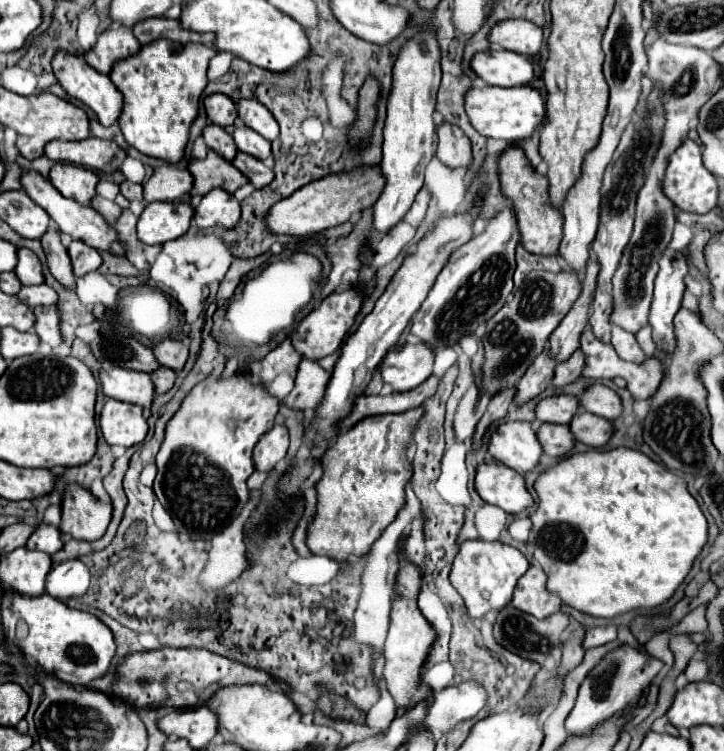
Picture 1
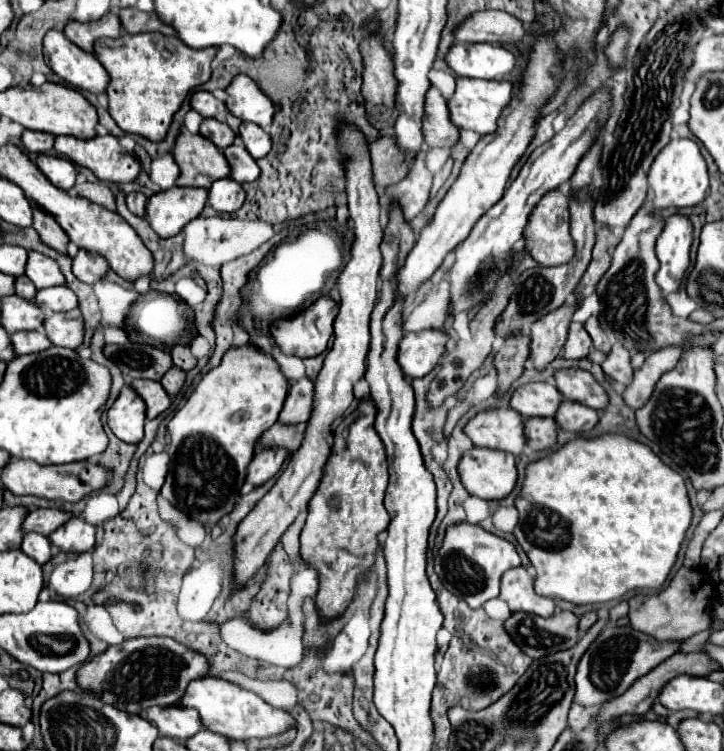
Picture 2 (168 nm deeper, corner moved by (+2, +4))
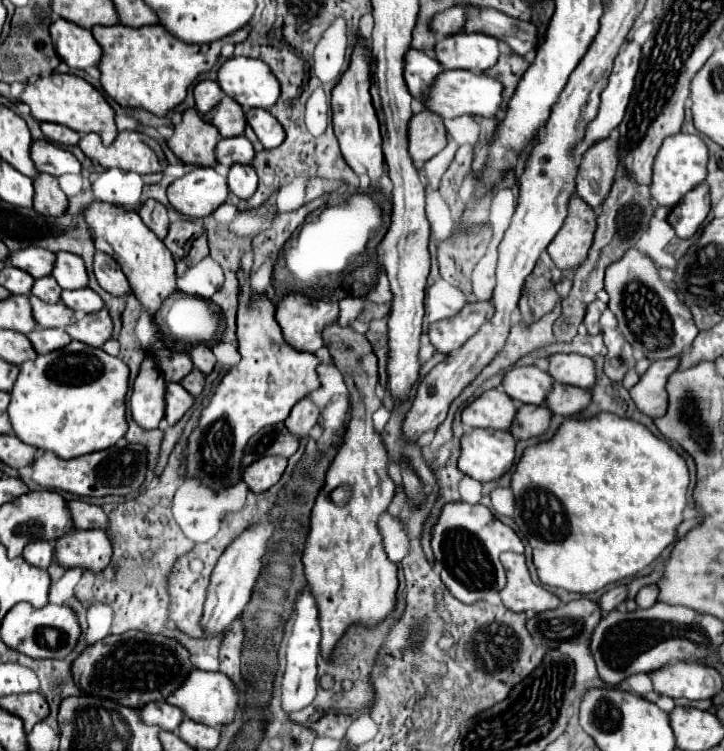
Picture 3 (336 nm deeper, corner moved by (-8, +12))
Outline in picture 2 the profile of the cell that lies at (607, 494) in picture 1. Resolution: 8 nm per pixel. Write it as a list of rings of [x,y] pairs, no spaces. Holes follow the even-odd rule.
[[[603,435],[603,437],[595,437],[595,439],[573,439],[567,445],[563,445],[559,451],[553,451],[547,457],[539,459],[537,463],[527,465],[523,491],[521,491],[521,497],[515,501],[515,507],[519,511],[519,523],[517,523],[513,535],[537,571],[537,579],[535,579],[537,595],[571,601],[575,605],[609,603],[609,601],[621,599],[623,595],[627,595],[629,591],[635,591],[635,589],[659,589],[665,583],[665,579],[669,577],[669,573],[677,561],[677,553],[681,549],[685,533],[693,521],[693,509],[691,509],[691,503],[687,497],[685,479],[677,471],[667,467],[647,445],[627,439],[623,435]]]

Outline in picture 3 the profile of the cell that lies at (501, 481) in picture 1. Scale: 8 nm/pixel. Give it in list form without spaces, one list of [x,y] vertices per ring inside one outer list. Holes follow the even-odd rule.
[[[471,429],[461,437],[461,455],[457,467],[485,483],[499,479],[505,471],[511,469],[515,459],[515,439],[509,431],[491,431],[491,429]]]

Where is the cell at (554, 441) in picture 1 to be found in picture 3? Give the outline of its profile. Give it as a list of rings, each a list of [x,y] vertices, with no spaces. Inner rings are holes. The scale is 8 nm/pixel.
[[[521,405],[517,409],[515,423],[511,425],[511,435],[515,439],[529,439],[539,437],[549,427],[551,411],[543,405]]]

